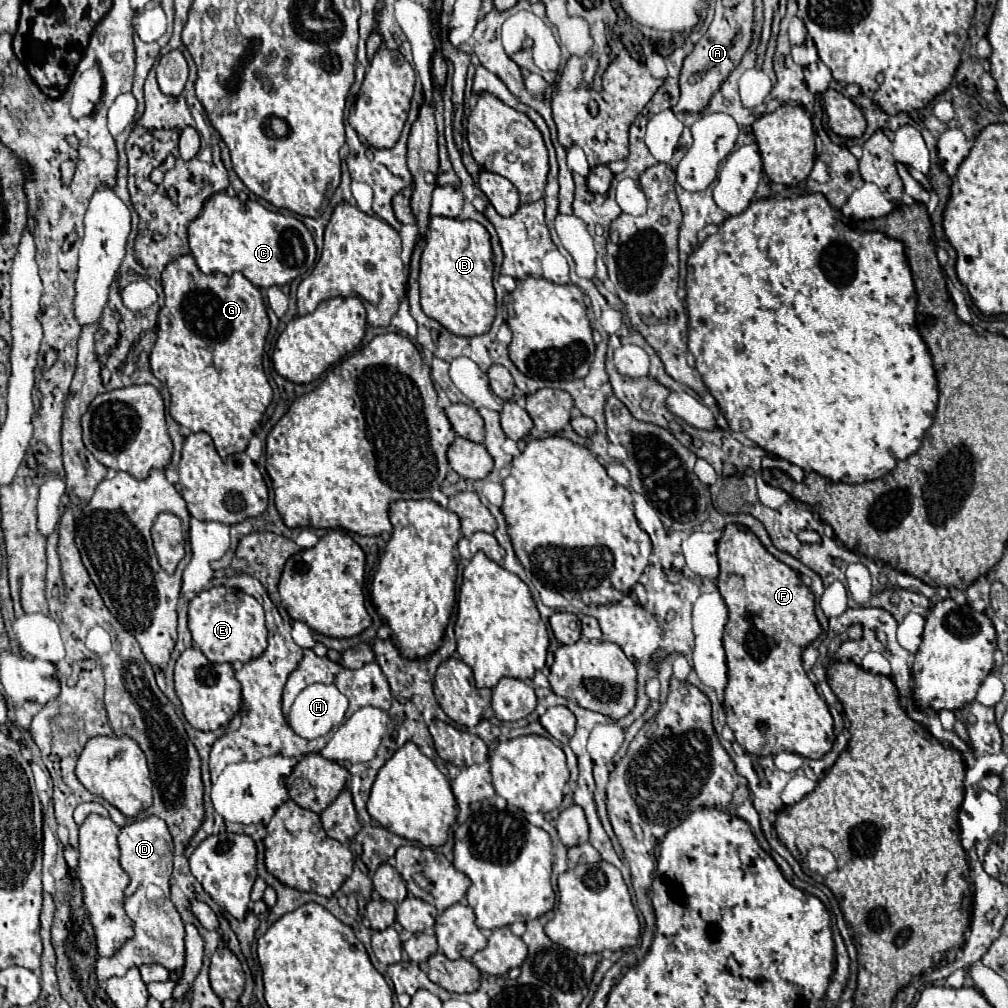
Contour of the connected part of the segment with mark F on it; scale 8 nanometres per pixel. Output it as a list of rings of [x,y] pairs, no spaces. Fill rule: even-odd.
[[[730,523],[724,527],[722,539],[718,541],[718,559],[718,589],[728,605],[728,623],[724,631],[728,665],[724,711],[736,743],[750,755],[776,755],[780,751],[792,751],[808,759],[824,757],[836,741],[834,721],[826,701],[816,693],[814,683],[802,669],[802,651],[822,633],[814,613],[812,591],[802,583],[794,569],[770,555],[758,537],[744,525]]]

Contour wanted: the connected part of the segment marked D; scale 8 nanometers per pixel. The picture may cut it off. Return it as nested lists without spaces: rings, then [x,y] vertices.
[[[146,817],[124,825],[118,833],[120,865],[130,875],[130,885],[126,887],[126,913],[134,921],[136,935],[128,939],[126,945],[114,957],[100,957],[96,963],[96,979],[100,983],[110,977],[124,975],[130,967],[140,967],[144,963],[158,963],[168,971],[178,971],[184,965],[184,923],[180,913],[170,901],[170,873],[172,873],[172,851],[170,851],[170,831],[166,823],[158,817]]]

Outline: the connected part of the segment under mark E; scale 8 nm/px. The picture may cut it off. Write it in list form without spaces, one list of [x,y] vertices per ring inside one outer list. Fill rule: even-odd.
[[[212,587],[198,593],[190,601],[188,609],[188,627],[192,631],[194,645],[212,661],[212,663],[234,663],[234,661],[250,661],[258,657],[268,645],[268,631],[264,621],[262,605],[232,587]]]

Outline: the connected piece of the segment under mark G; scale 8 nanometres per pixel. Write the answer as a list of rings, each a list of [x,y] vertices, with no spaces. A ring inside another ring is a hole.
[[[192,255],[172,261],[162,273],[162,285],[166,303],[158,313],[158,337],[150,353],[150,367],[154,377],[170,391],[170,415],[190,431],[206,431],[220,457],[240,453],[248,447],[256,425],[272,401],[272,387],[262,367],[264,343],[270,329],[262,295],[242,273],[232,277],[220,273],[204,275]]]

